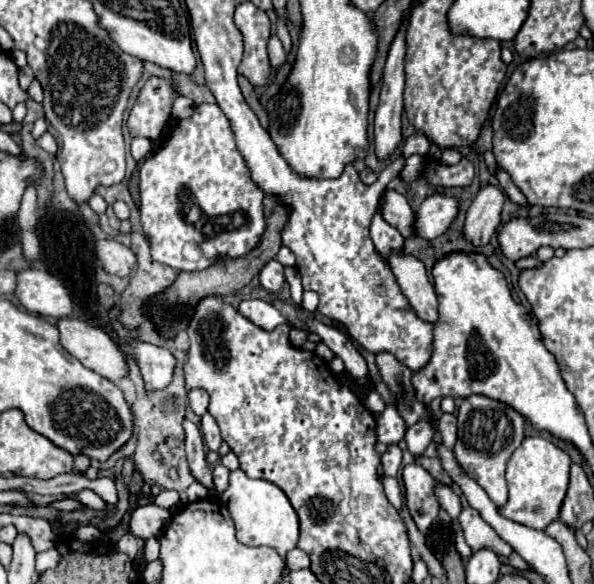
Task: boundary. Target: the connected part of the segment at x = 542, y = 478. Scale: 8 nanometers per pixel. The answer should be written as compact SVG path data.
M543 436L525 438L507 464L509 500L505 508L499 508L499 512L505 518L525 524L529 528L545 530L561 514L563 498L569 484L569 464L569 454L563 448L555 446L551 440L545 440Z

